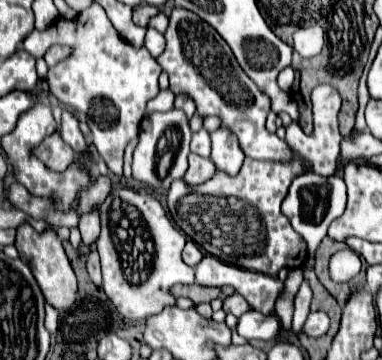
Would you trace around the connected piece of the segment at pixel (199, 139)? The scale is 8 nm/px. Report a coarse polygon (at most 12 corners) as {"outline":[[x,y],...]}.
{"outline":[[205,129],[193,133],[191,151],[209,157],[211,141]]}

